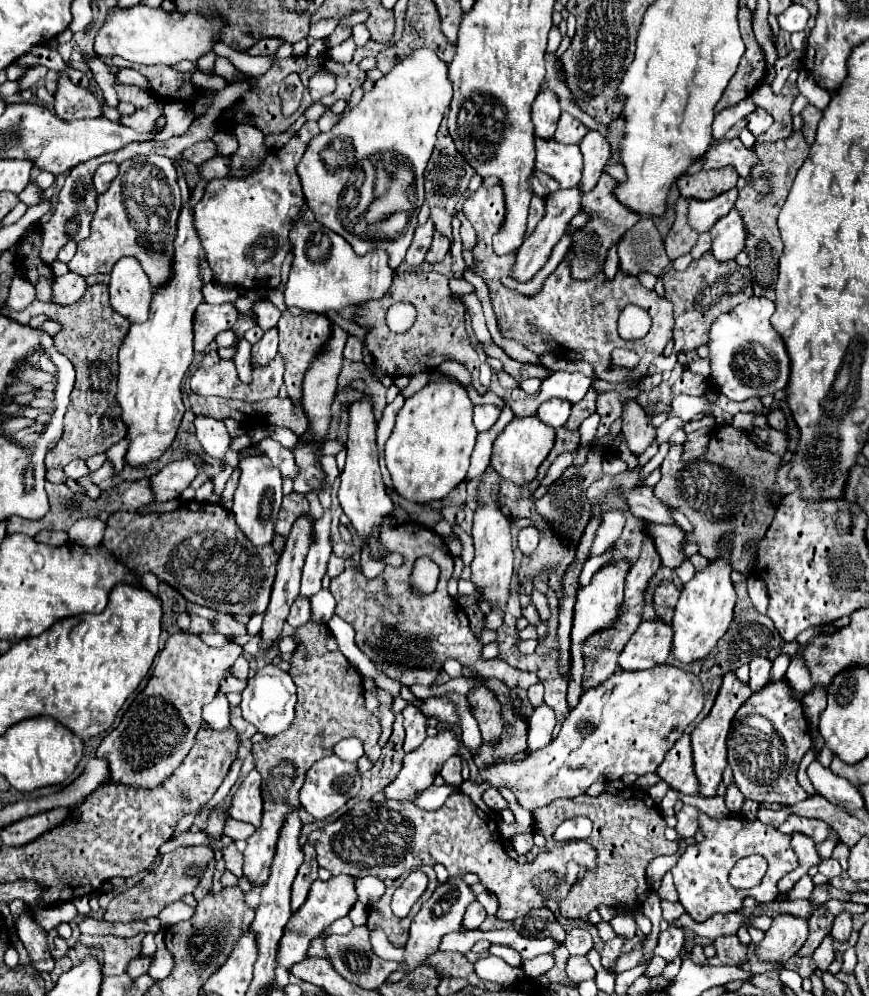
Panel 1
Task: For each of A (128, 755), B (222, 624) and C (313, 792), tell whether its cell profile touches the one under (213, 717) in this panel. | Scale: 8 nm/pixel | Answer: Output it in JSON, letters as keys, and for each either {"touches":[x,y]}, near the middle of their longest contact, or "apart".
{"A":{"touches":[204,705]},"B":"apart","C":"apart"}

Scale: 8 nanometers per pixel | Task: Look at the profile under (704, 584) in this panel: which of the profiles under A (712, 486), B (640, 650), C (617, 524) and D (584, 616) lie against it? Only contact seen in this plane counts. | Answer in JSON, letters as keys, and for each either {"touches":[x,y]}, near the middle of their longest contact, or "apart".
{"A":{"touches":[728,553]},"B":{"touches":[672,637]},"C":"apart","D":"apart"}

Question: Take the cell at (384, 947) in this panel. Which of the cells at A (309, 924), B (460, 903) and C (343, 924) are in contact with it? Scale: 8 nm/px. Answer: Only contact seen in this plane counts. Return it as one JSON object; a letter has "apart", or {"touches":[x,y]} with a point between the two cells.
{"A":"apart","B":{"touches":[403,955]},"C":"apart"}

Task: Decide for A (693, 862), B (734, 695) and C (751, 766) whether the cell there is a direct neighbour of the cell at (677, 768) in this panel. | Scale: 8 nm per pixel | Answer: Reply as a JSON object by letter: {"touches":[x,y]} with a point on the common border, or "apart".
{"A":"apart","B":{"touches":[692,764]},"C":"apart"}

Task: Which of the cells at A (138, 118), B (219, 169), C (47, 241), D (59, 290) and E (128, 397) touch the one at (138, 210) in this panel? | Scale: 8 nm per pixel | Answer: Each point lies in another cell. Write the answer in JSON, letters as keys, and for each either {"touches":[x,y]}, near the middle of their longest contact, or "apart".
{"A":"apart","B":"apart","C":{"touches":[91,220]},"D":{"touches":[78,275]},"E":{"touches":[174,251]}}

